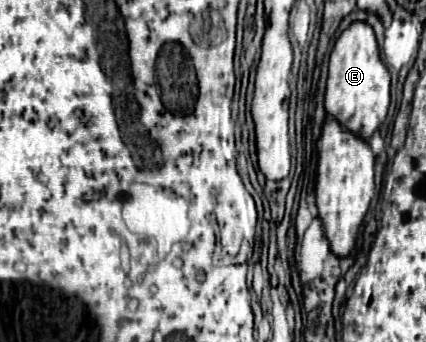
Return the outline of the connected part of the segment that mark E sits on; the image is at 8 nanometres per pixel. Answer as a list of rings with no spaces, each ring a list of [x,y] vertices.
[[[354,20],[334,44],[334,50],[330,54],[330,72],[324,106],[330,116],[338,118],[342,126],[358,130],[362,138],[370,138],[388,114],[390,70],[380,56],[374,28],[366,20]]]

